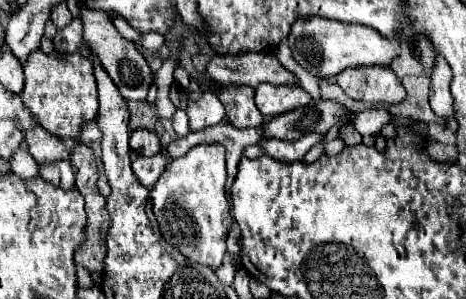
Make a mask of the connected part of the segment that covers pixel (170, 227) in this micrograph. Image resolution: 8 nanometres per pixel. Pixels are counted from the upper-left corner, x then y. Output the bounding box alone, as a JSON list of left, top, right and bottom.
[151,143,233,271]

